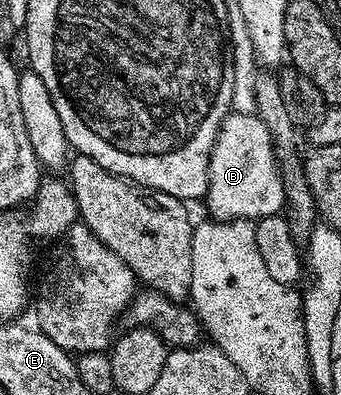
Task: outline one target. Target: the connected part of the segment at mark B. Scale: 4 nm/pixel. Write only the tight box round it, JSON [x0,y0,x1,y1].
[205,112,287,222]

